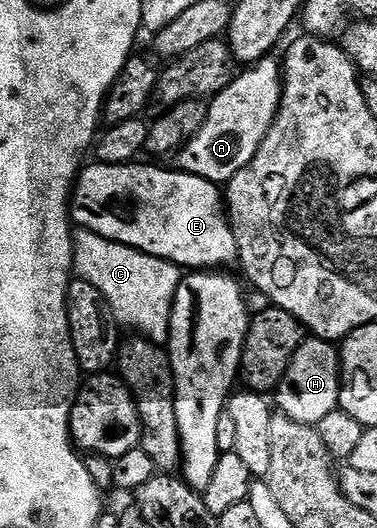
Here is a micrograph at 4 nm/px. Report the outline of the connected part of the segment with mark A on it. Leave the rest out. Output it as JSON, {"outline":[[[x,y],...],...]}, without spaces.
{"outline":[[[275,58],[261,59],[241,70],[222,93],[208,103],[208,116],[198,133],[180,148],[175,166],[187,175],[197,175],[217,185],[227,185],[258,153],[276,119],[282,90],[282,67]]]}

